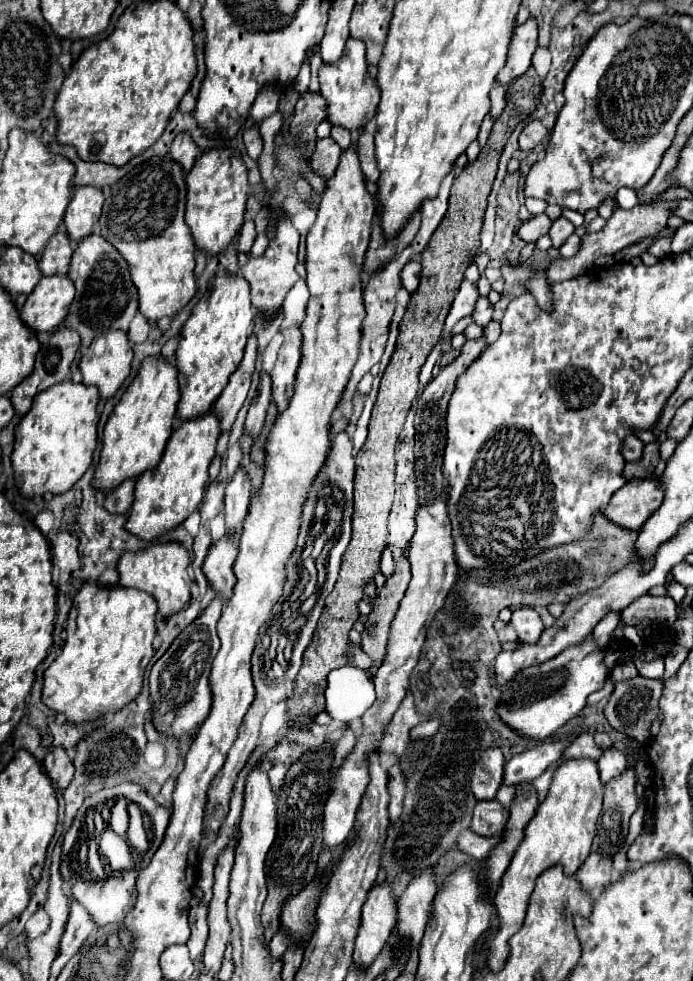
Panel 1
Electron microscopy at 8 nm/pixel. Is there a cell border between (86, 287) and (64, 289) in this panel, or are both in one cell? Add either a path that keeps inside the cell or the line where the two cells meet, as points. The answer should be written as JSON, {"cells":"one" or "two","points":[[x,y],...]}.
{"cells":"two","points":[[62,326],[64,320],[67,318],[67,315],[69,314],[71,303],[75,300],[76,295],[75,284],[72,282],[72,279],[67,274]]}

